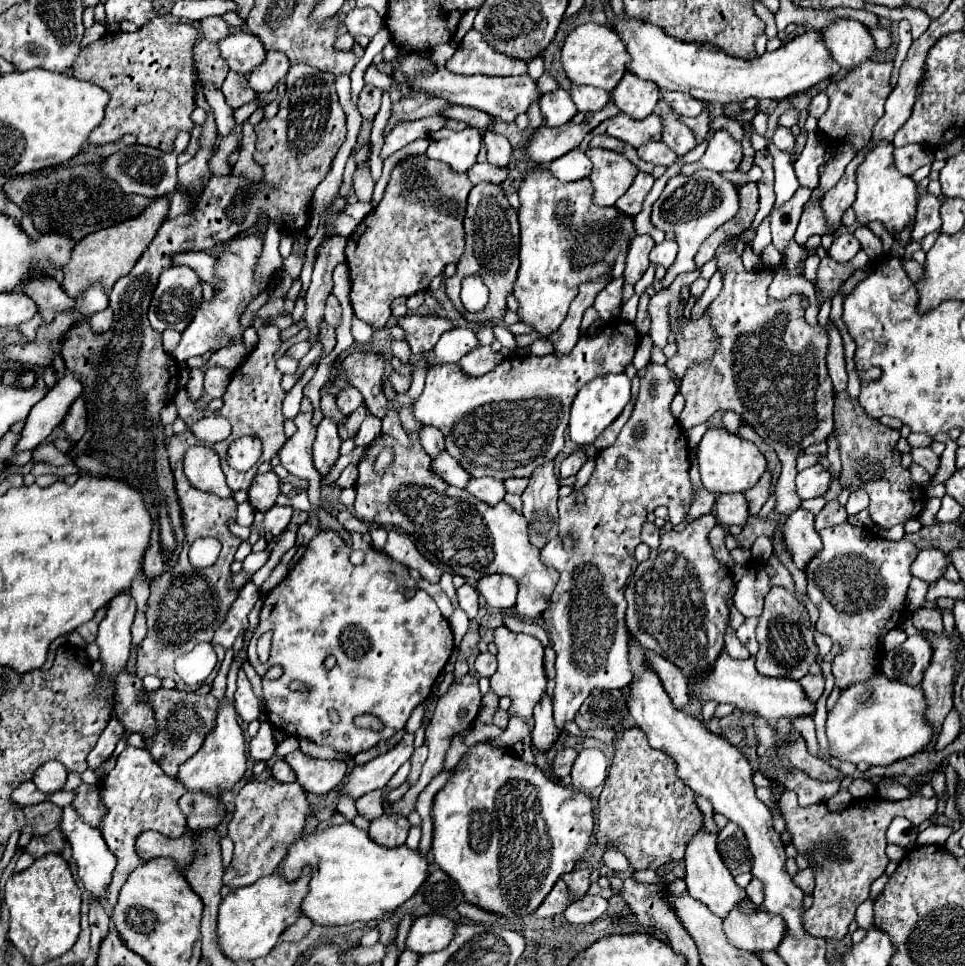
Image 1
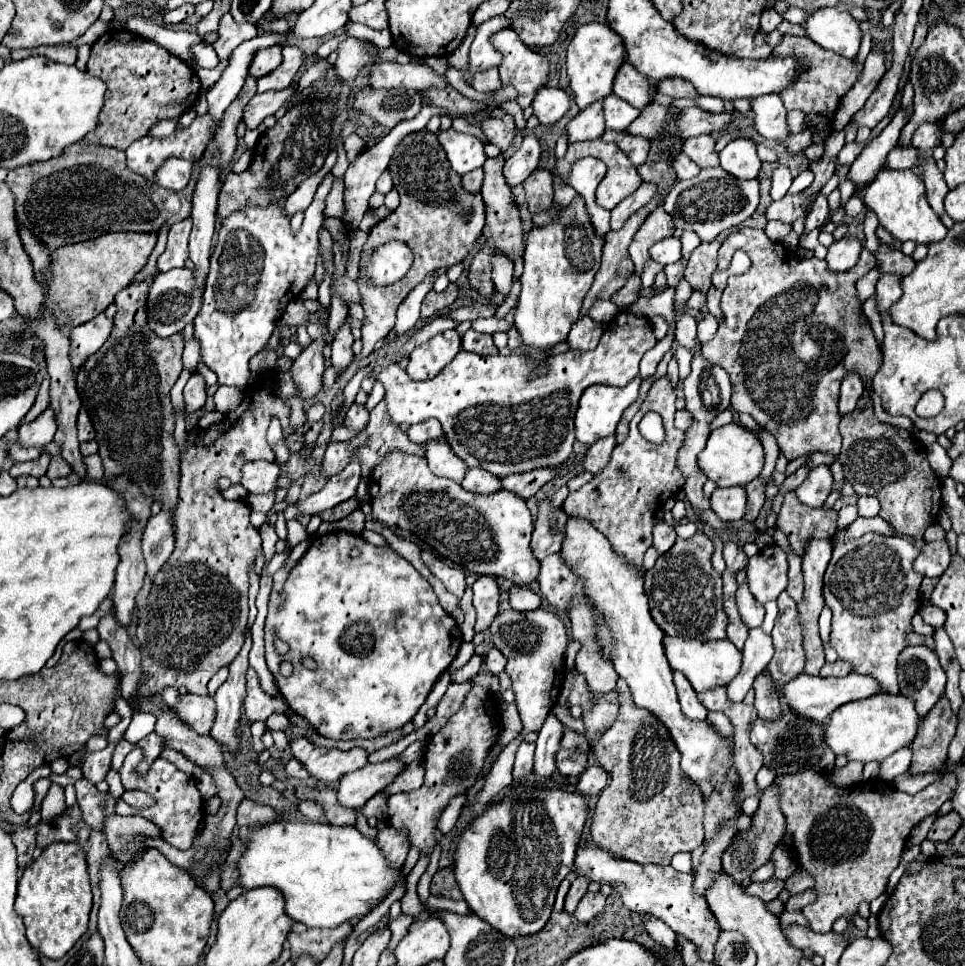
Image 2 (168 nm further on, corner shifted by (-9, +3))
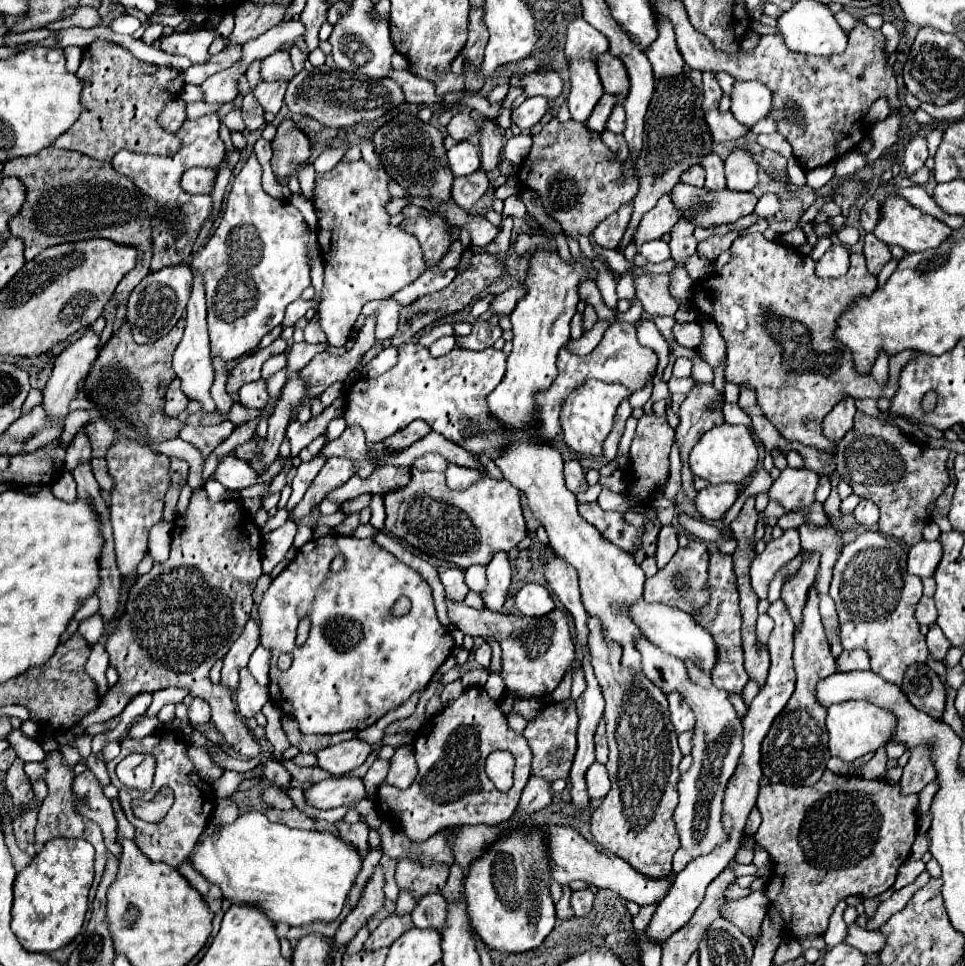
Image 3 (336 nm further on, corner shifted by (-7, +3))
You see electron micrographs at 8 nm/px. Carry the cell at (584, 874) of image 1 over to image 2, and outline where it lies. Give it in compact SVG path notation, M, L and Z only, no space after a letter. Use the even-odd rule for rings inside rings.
M576 877L576 879L572 881L572 887L570 887L570 891L568 891L568 895L566 895L566 901L564 901L564 911L574 913L578 901L582 899L582 895L584 895L586 889L588 889L588 883L590 883L590 879L586 879L586 877Z

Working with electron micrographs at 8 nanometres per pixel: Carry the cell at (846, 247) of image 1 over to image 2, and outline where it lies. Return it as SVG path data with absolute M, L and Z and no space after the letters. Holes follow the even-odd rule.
M844 237L840 241L834 241L828 247L828 255L826 255L828 269L834 273L848 271L850 267L856 265L860 251L862 251L862 245L856 237Z

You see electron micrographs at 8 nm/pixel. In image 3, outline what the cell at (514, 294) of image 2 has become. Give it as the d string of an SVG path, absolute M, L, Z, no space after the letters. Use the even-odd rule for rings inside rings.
M508 216L504 223L502 229L499 231L497 237L492 241L492 243L486 245L485 247L478 247L471 245L470 250L473 253L485 253L495 252L495 254L504 256L508 253L511 247L511 234L513 229L513 219Z

